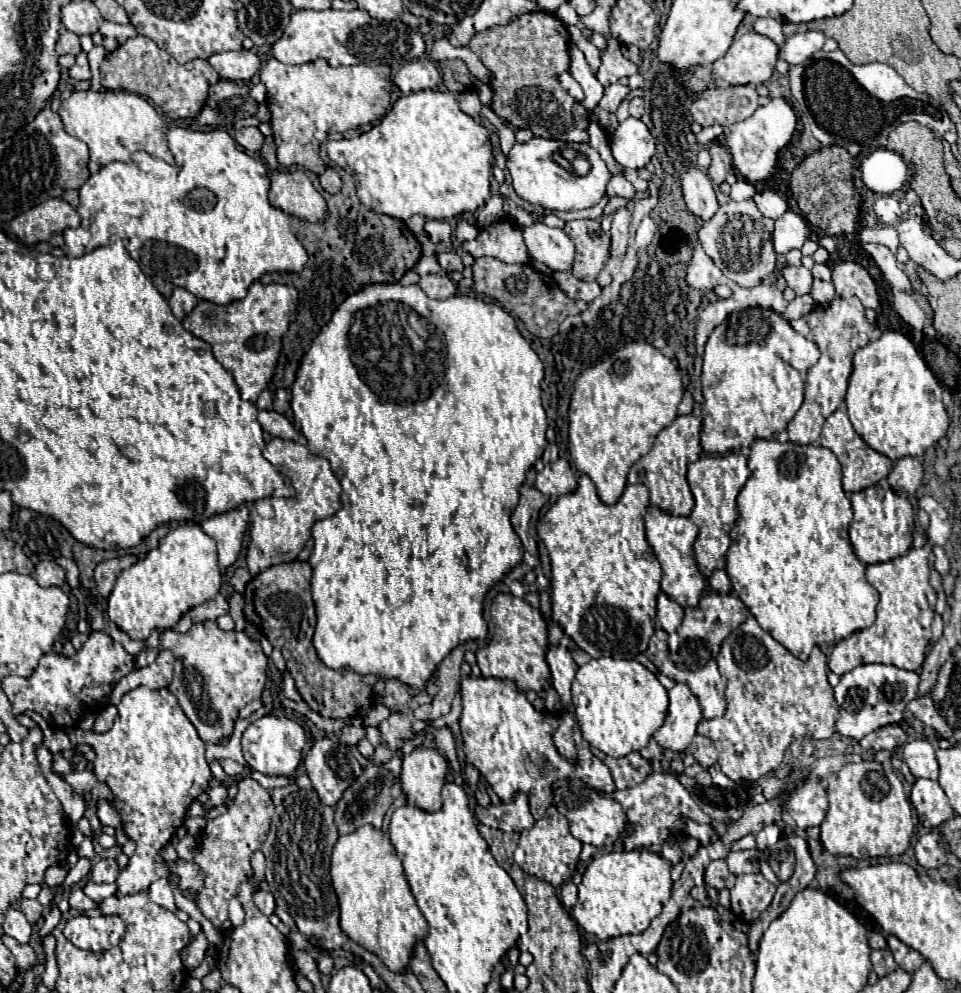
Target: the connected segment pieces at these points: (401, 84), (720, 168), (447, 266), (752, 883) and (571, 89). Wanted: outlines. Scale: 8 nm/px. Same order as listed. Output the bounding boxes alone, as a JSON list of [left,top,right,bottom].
[[394,58,440,94],[708,144,732,184],[438,252,464,272],[730,874,776,924],[560,74,584,102]]

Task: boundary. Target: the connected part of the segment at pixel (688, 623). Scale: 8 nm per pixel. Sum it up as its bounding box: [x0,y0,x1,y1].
[646,594,748,718]

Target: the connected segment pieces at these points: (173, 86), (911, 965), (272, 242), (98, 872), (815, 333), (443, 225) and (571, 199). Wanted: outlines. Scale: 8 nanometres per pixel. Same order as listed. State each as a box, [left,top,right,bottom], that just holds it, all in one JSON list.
[[100,36,220,118],[886,936,924,974],[64,130,308,304],[90,858,118,882],[788,296,870,444],[424,220,452,246],[506,138,612,212]]

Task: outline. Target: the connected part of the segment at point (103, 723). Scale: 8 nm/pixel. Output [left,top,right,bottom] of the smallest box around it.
[92,706,117,733]

